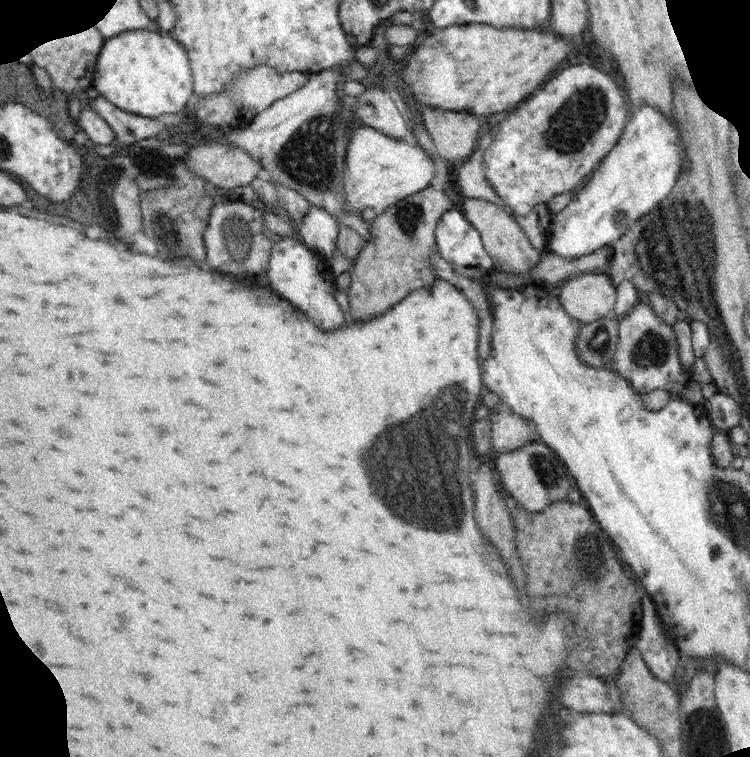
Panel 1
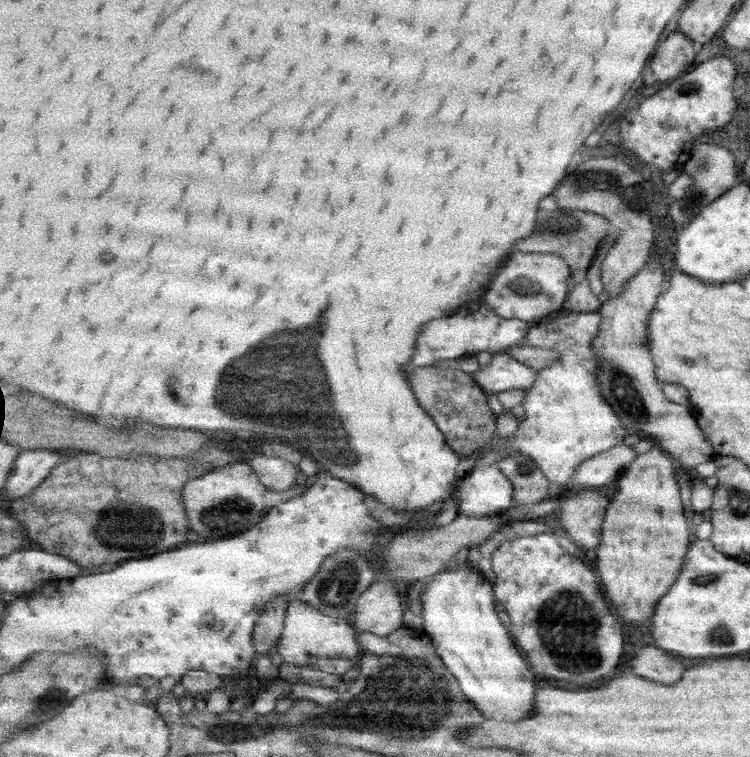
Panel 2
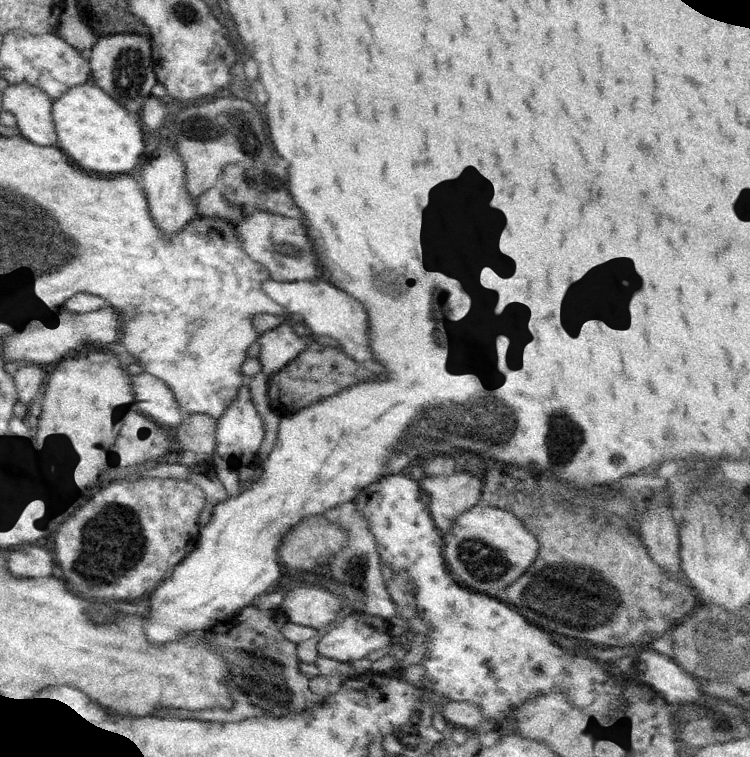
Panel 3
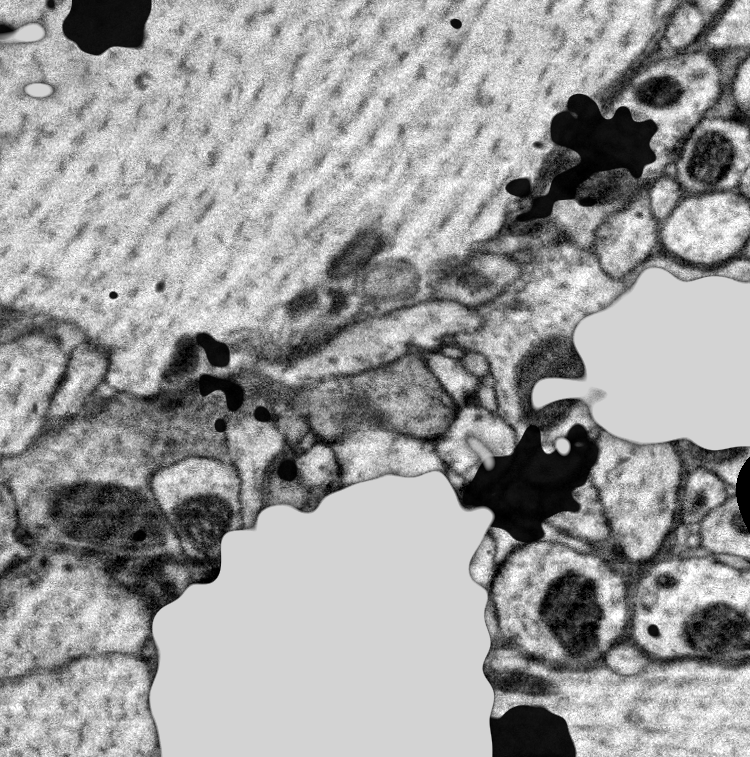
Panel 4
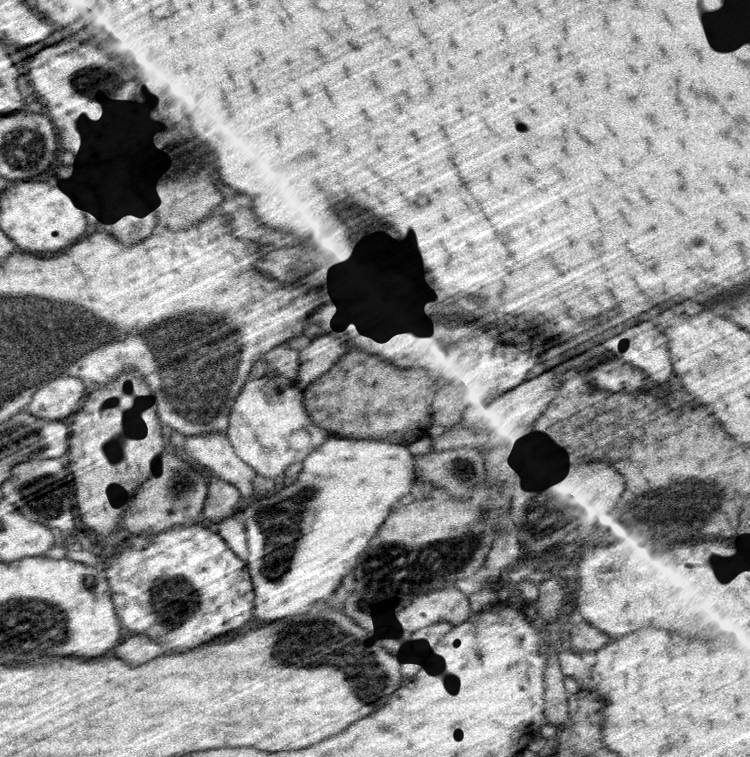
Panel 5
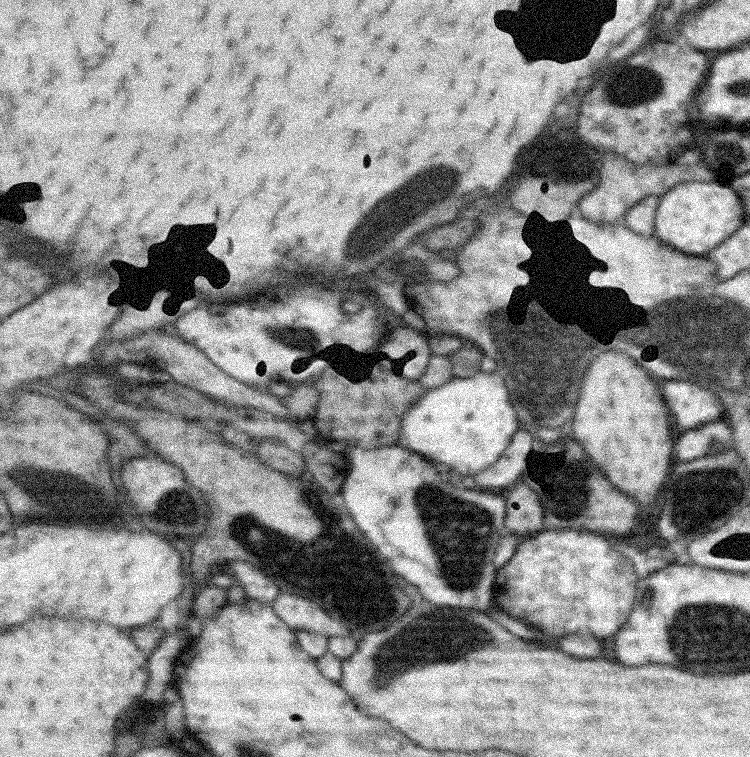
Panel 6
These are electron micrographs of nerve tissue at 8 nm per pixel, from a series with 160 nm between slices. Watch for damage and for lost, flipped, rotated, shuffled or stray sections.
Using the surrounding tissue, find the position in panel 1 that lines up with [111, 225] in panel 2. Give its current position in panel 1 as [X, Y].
[303, 675]

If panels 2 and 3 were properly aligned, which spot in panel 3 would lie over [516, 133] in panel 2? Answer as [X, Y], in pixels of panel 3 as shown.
[319, 101]

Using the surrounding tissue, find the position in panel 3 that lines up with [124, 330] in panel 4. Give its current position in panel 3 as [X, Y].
[627, 413]

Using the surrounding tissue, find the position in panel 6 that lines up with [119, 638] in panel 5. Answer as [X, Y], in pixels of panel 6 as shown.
[624, 643]

